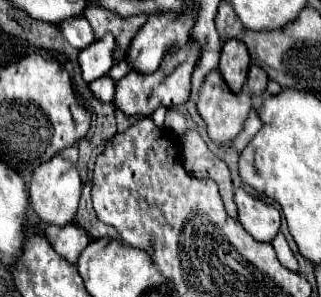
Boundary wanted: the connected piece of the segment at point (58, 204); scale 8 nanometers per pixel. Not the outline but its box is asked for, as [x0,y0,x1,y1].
[28,155,82,227]

